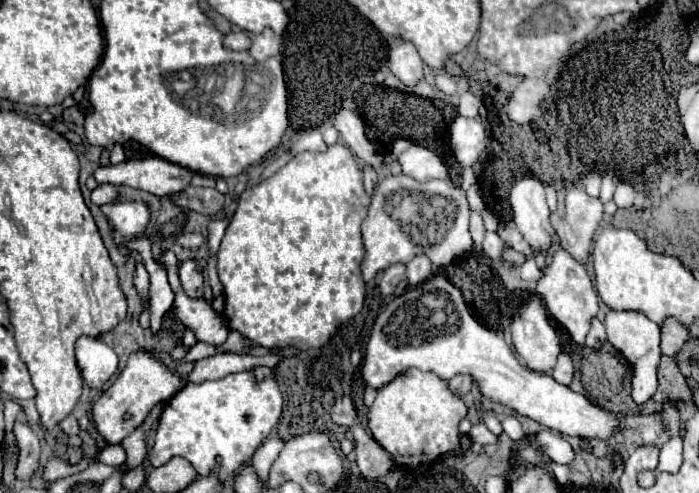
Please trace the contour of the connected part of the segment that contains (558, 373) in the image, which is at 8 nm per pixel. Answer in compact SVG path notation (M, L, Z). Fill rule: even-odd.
M561 351L559 359L557 359L557 365L553 367L551 375L553 375L553 379L557 383L563 383L563 385L571 383L571 379L573 379L573 363L571 363L571 357L565 351Z

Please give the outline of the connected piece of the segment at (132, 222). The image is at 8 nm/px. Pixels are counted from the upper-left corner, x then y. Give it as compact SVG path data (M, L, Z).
M119 201L100 206L111 225L111 237L117 251L125 257L135 257L137 251L125 247L127 241L139 239L147 233L151 221L151 209L145 201Z

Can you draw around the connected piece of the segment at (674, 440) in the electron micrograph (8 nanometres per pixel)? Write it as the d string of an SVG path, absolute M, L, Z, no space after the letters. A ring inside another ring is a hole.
M673 435L661 449L659 455L659 471L669 471L669 473L677 473L681 467L681 451L683 451L683 443L679 435Z

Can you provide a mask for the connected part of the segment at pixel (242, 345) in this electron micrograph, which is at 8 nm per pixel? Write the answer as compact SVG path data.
M231 331L227 341L217 347L219 351L229 351L229 353L249 353L253 349L253 343L249 343L243 335L237 335L237 331Z

